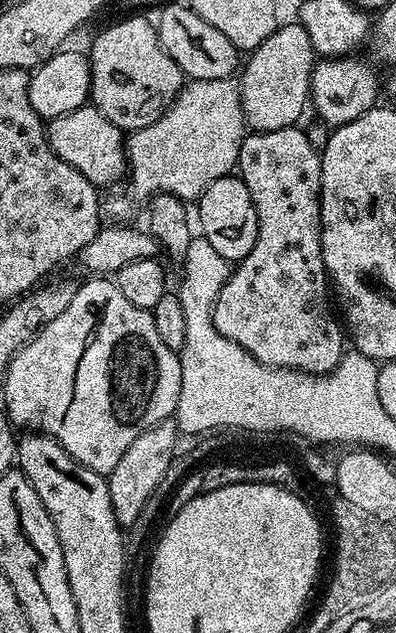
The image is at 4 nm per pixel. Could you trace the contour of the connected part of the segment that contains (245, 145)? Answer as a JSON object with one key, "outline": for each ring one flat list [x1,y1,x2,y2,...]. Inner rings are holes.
{"outline":[[293,126,269,132,253,131,245,135,240,147,238,175,246,182,250,198,254,198,254,210,258,214,258,242,254,242,254,250,250,250,250,254,233,267,232,275,222,286,212,307,212,321,218,334,230,338,230,342,242,346,254,359,269,368,291,368,293,372,323,376,326,372,333,372,344,356,346,332,330,295,329,276,322,258,321,153,302,129]]}

